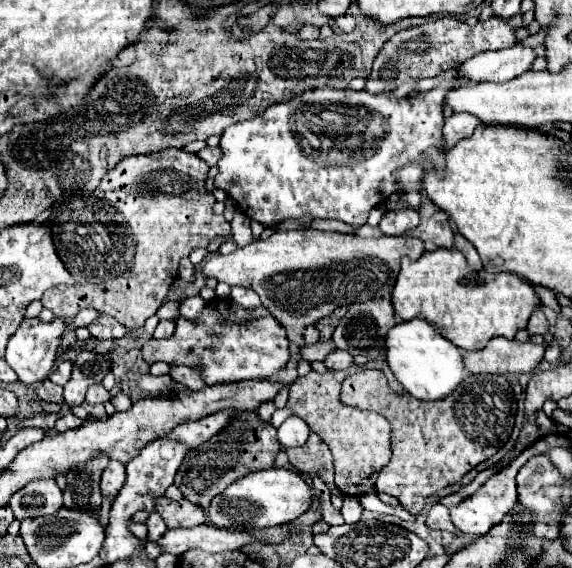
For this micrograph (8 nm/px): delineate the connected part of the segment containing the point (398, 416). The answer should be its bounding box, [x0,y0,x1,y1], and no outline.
[343,370,517,514]

